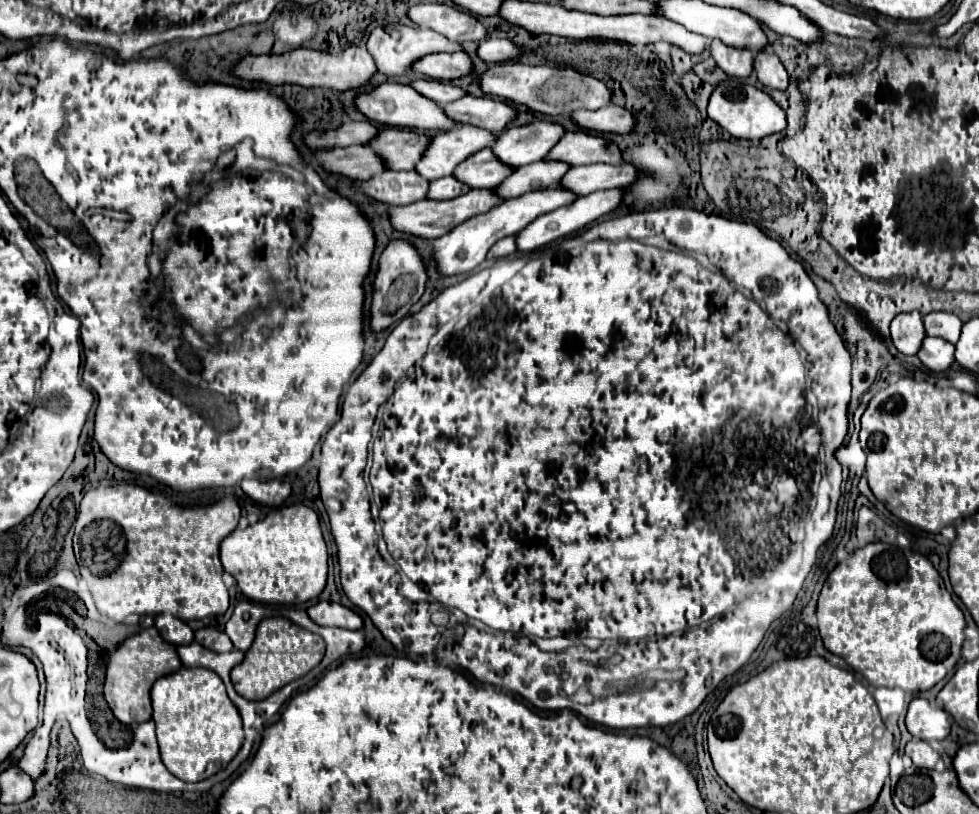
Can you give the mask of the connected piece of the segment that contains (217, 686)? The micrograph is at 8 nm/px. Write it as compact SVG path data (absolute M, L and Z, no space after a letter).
M182 666L178 672L162 676L152 686L152 718L156 722L156 738L160 746L160 756L164 766L180 780L184 782L200 782L204 778L210 778L218 770L226 768L228 762L236 756L236 752L242 746L244 732L242 732L242 718L232 706L224 682L208 668L186 668Z

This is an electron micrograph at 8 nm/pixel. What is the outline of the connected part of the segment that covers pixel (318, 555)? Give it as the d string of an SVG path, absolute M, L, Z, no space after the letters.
M294 504L294 506L282 506L270 510L254 526L246 523L246 519L247 511L242 510L236 530L228 534L228 538L224 538L220 544L222 566L226 572L230 572L236 578L242 594L260 604L288 604L288 606L298 606L320 596L326 586L328 554L316 512L304 504Z

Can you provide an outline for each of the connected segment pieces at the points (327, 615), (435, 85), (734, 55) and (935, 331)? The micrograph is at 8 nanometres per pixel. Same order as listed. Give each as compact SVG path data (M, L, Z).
M318 602L308 608L308 616L320 626L336 626L346 630L362 628L362 618L354 610L336 602Z
M420 78L420 80L412 80L410 86L412 86L418 94L434 100L434 102L440 104L440 106L444 106L444 104L448 104L448 102L454 102L456 98L462 98L462 96L464 96L464 92L462 92L460 88L454 88L454 86L450 86L450 84L436 82L436 80L422 80L422 78Z
M712 40L710 42L710 54L716 60L716 64L734 78L748 78L754 70L752 62L754 62L754 54L750 50L744 48L734 48L728 46L720 40Z
M928 314L924 316L928 336L940 336L952 344L958 342L962 332L962 320L956 314Z

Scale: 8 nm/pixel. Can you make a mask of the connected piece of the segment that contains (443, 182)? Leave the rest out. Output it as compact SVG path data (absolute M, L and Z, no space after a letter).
M448 176L448 178L440 178L440 180L432 180L430 182L430 190L428 190L428 200L452 200L460 194L464 194L468 188L462 182L456 182L456 178Z

